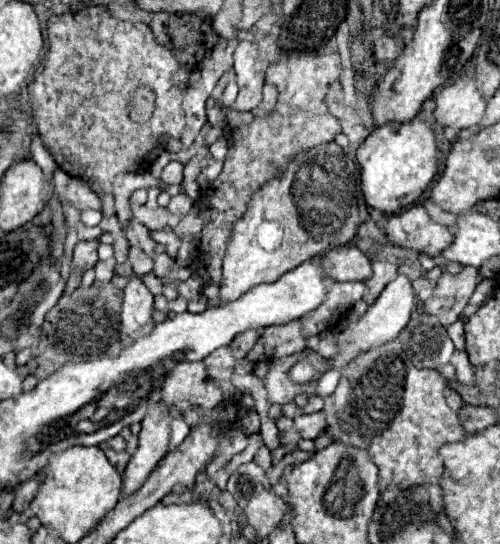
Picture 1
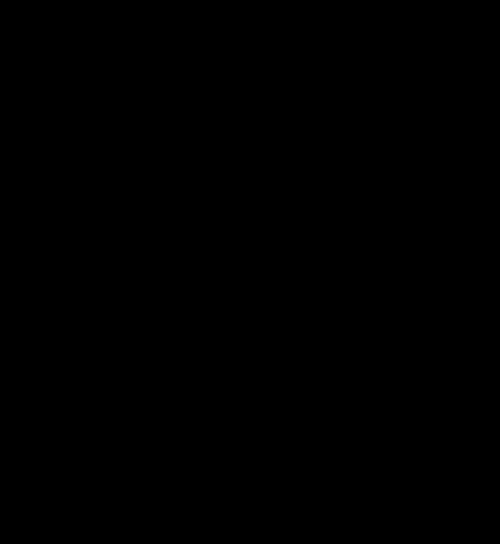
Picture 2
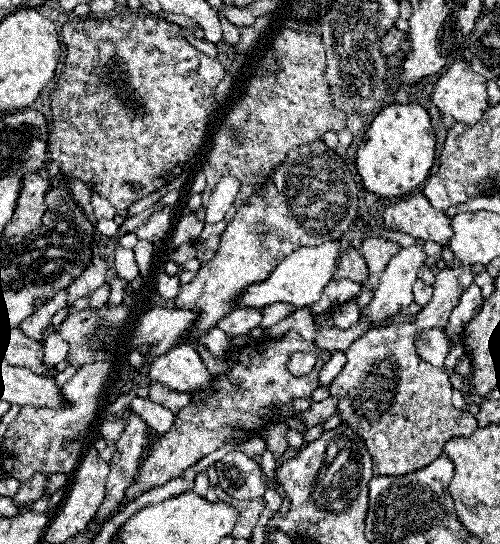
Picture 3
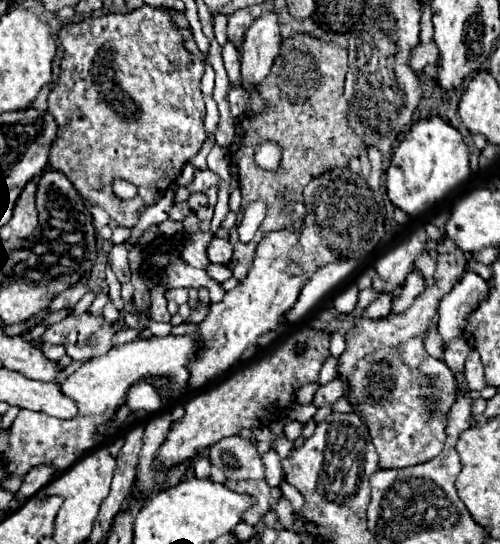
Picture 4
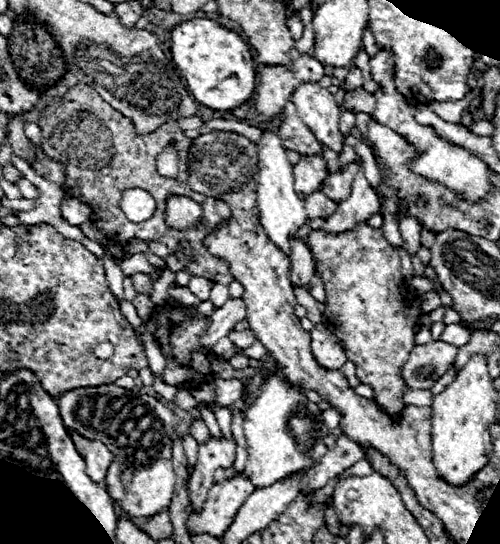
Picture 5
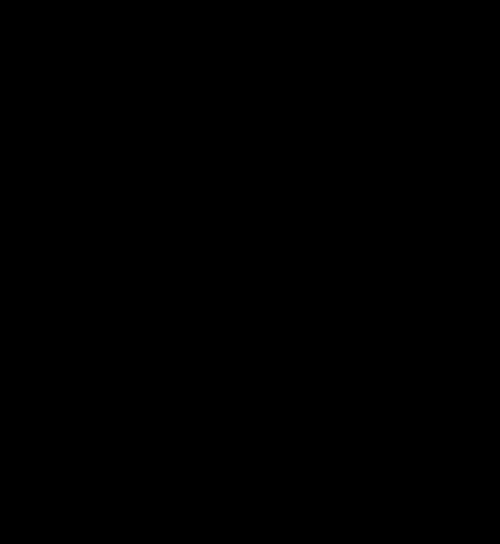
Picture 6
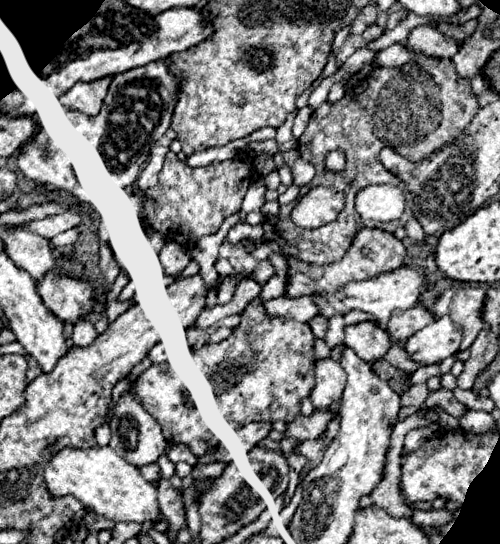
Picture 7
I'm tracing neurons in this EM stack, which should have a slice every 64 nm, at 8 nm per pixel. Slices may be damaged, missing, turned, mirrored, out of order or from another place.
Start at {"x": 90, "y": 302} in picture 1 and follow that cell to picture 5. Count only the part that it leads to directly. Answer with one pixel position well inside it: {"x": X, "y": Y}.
{"x": 215, "y": 452}

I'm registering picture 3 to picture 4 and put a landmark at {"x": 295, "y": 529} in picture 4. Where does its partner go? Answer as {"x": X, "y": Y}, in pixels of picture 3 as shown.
{"x": 294, "y": 537}

